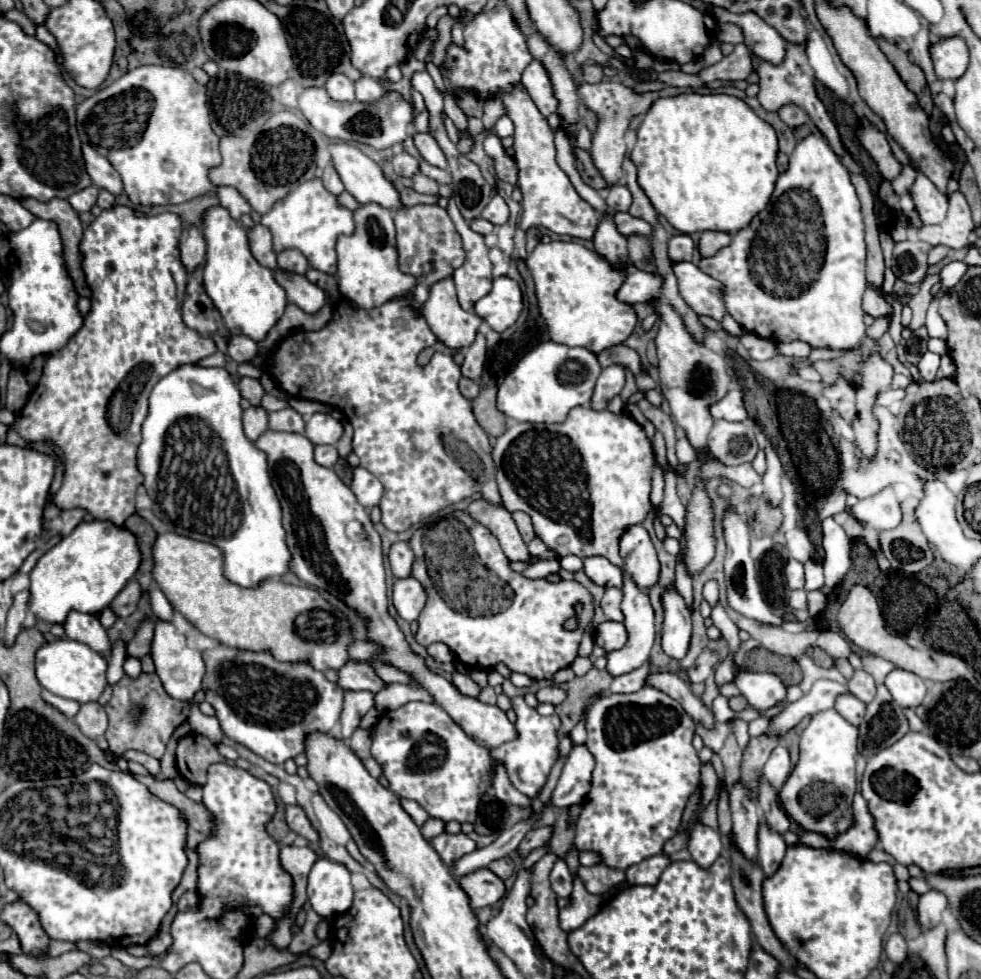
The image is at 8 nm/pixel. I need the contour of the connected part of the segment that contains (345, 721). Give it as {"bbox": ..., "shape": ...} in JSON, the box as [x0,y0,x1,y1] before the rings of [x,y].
{"bbox":[341,690,375,738],"shape":[[[345,690],[345,704],[343,704],[343,712],[341,712],[341,732],[345,738],[349,738],[353,734],[353,730],[359,726],[361,718],[375,706],[373,702],[373,694],[371,692],[353,692],[353,690]]]}

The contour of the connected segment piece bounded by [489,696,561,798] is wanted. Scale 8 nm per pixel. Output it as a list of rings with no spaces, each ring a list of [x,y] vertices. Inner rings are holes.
[[[517,696],[511,700],[513,702],[513,710],[517,714],[517,722],[515,722],[515,730],[517,730],[517,738],[511,742],[505,742],[493,750],[489,750],[491,756],[491,770],[495,770],[497,764],[503,764],[507,774],[509,774],[509,782],[523,792],[529,798],[537,798],[541,788],[547,782],[547,776],[553,768],[553,764],[559,760],[559,740],[557,740],[557,732],[561,728],[561,720],[557,714],[551,716],[541,716],[535,708],[527,706],[527,702],[523,700],[523,696]],[[507,752],[519,752],[515,756],[509,758],[507,762]]]

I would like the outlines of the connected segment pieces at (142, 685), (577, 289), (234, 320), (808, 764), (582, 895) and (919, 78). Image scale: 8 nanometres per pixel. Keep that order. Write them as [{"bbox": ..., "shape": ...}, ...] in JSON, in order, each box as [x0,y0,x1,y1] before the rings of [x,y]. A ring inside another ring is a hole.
[{"bbox":[103,672,189,758],"shape":[[[141,672],[139,678],[131,678],[125,674],[113,686],[113,696],[103,708],[109,716],[109,728],[107,728],[105,738],[109,742],[109,750],[117,756],[121,756],[125,750],[133,748],[133,750],[141,750],[153,758],[161,758],[177,724],[183,724],[183,720],[187,720],[187,716],[189,716],[189,704],[171,698],[165,692],[159,676],[145,674],[145,672]],[[139,704],[145,708],[145,714],[141,720],[135,720],[133,714]]]},{"bbox":[525,240,637,356],"shape":[[[551,240],[547,244],[539,242],[537,248],[531,252],[531,256],[525,262],[535,280],[539,312],[547,326],[547,334],[553,342],[565,344],[565,346],[581,346],[597,356],[611,346],[623,344],[631,336],[631,332],[637,324],[637,314],[631,304],[625,304],[625,302],[617,300],[617,296],[615,296],[617,290],[621,288],[621,284],[625,282],[625,276],[627,276],[625,268],[615,268],[601,254],[597,254],[595,250],[587,250],[579,242],[563,242],[563,240]]]},{"bbox":[203,206,287,342],"shape":[[[223,206],[209,208],[203,220],[203,236],[207,240],[207,264],[205,264],[205,290],[217,310],[221,312],[223,324],[233,334],[243,334],[255,342],[265,340],[267,332],[277,324],[287,306],[285,290],[275,282],[273,272],[261,266],[247,242],[245,228],[235,222]]]},{"bbox":[779,710,857,838],"shape":[[[837,710],[817,712],[801,734],[801,754],[791,776],[779,790],[779,802],[785,814],[803,830],[835,838],[853,826],[853,796],[857,790],[855,756],[857,726],[849,724]]]},{"bbox":[559,878,603,932],"shape":[[[575,878],[573,892],[569,898],[569,904],[559,910],[559,924],[565,932],[577,930],[581,924],[585,924],[591,916],[595,916],[601,908],[603,898],[589,894],[579,878]]]},{"bbox":[879,40,933,116],"shape":[[[879,40],[879,48],[887,56],[887,60],[895,66],[895,70],[901,76],[901,80],[905,82],[905,86],[919,98],[919,104],[923,106],[923,110],[931,116],[933,102],[931,102],[931,94],[929,94],[925,74],[921,72],[921,68],[917,64],[913,64],[903,50],[899,50],[895,44],[891,44],[887,40]]]}]

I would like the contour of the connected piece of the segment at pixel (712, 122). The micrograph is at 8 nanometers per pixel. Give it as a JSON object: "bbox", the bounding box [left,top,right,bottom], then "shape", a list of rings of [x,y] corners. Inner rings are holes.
{"bbox":[631,94,779,234],"shape":[[[679,94],[679,96],[673,96],[673,98],[659,98],[649,108],[649,112],[645,114],[645,118],[643,118],[643,122],[637,130],[637,142],[635,142],[635,148],[631,150],[631,162],[637,166],[639,186],[645,190],[653,208],[659,214],[663,214],[675,230],[679,230],[683,234],[705,232],[705,230],[737,234],[739,230],[749,226],[751,220],[761,210],[765,210],[765,206],[769,204],[769,198],[775,190],[775,182],[777,182],[777,176],[779,176],[779,172],[777,172],[777,152],[779,152],[779,142],[777,142],[775,130],[771,128],[771,124],[761,120],[743,100],[739,100],[735,96],[727,96],[727,94]]]}

